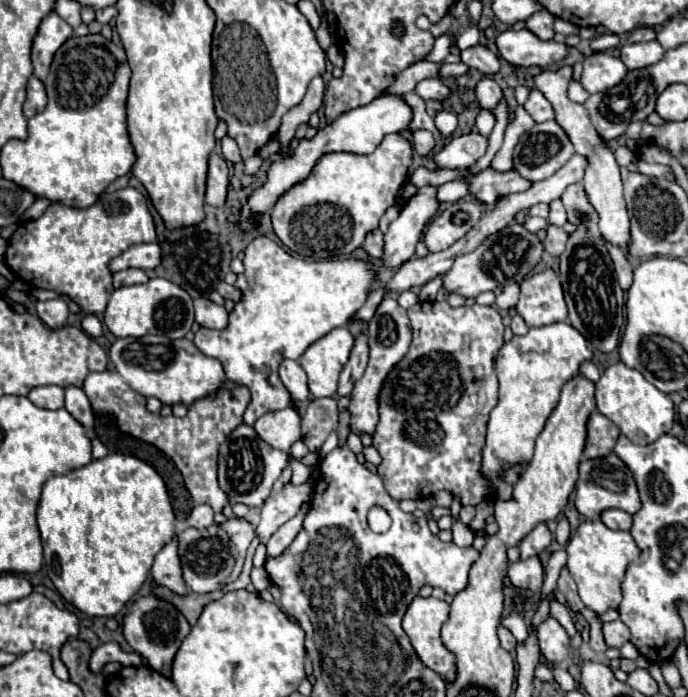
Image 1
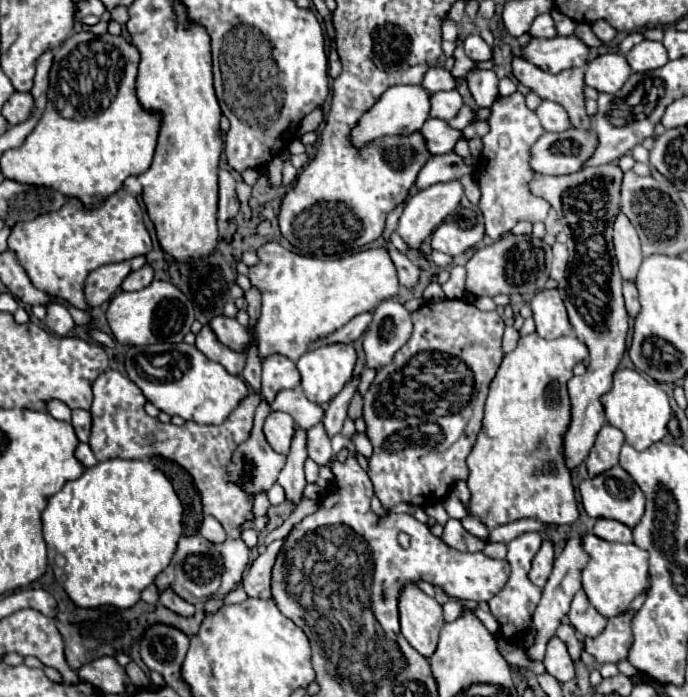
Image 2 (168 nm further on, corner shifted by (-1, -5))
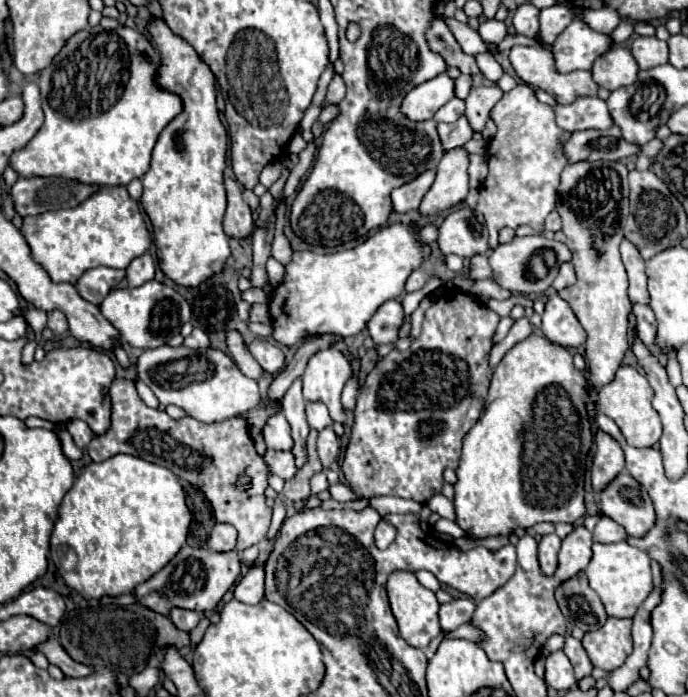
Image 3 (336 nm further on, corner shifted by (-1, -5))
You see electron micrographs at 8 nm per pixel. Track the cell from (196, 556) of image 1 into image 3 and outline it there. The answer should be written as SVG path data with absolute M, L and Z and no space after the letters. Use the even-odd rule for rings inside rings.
M185 545L159 573L155 573L149 581L141 583L135 589L135 595L141 605L165 615L169 613L169 607L173 605L211 613L221 601L221 597L235 583L239 573L241 573L241 559L237 551L217 553L217 551L209 551L207 547Z

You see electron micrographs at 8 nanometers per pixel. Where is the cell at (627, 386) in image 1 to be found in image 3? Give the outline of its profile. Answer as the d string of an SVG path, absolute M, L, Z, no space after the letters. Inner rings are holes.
M621 365L615 379L605 385L597 395L597 409L611 417L621 429L625 441L633 447L653 447L661 437L661 419L659 413L651 405L653 389L645 375L641 375L635 367Z

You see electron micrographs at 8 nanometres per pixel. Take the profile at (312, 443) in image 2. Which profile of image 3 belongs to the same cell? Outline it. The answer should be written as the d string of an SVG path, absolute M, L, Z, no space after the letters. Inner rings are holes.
M311 429L309 439L307 439L307 449L309 449L309 461L305 463L305 467L301 467L301 471L297 471L297 475L289 481L285 481L285 489L283 495L293 501L293 503L303 503L311 491L309 491L309 479L323 469L321 459L317 455L317 431Z

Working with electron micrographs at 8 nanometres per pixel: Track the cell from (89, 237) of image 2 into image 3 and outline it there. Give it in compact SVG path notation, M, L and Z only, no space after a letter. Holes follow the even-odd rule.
M101 187L73 209L25 217L21 233L31 247L33 261L49 273L51 281L71 285L75 285L91 267L105 265L125 269L151 245L151 235L145 227L139 205L129 197L125 187Z

